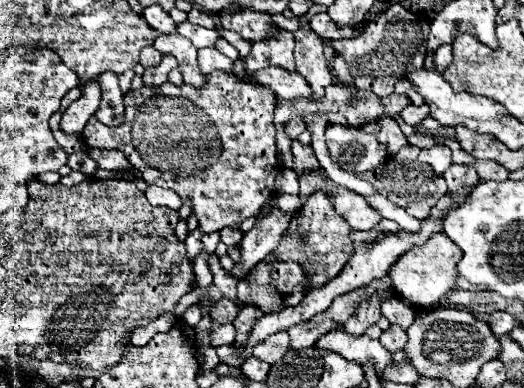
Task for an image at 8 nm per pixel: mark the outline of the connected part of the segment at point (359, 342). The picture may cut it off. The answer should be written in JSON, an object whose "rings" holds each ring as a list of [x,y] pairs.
{"rings":[[[331,330],[331,332],[323,334],[315,342],[315,346],[337,352],[337,354],[345,356],[347,360],[353,360],[359,364],[373,360],[377,370],[385,370],[387,366],[393,364],[391,354],[381,346],[379,340],[373,340],[369,336],[351,336],[345,330]]]}

